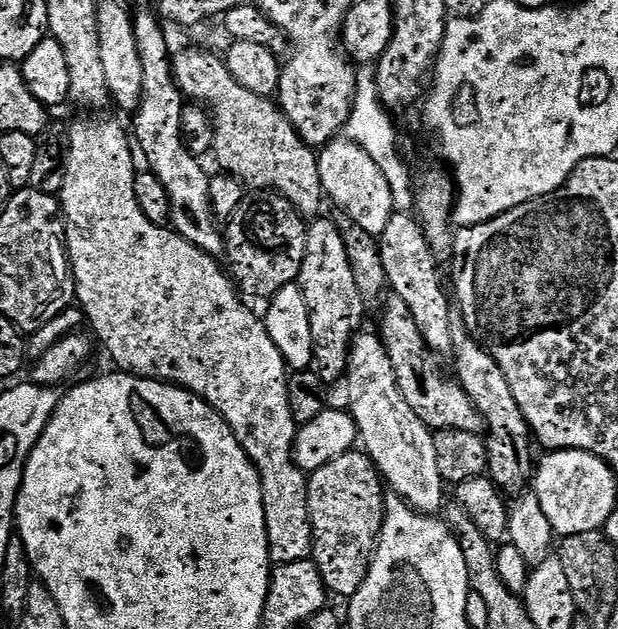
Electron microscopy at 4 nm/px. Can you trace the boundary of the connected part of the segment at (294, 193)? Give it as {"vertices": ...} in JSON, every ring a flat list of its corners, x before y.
{"vertices":[[185,49,181,54,173,57,173,78,177,80,181,87,181,96,190,102,196,103,204,107,210,114,213,122,213,147,212,156,217,156,217,161,222,165,224,172,228,176,238,180,249,191,268,191,270,193,280,193,282,197,286,197,292,205,301,212,302,217,306,219,317,219,322,216,321,208,327,205,325,188,323,187,323,179,319,175,319,163,317,162,318,154,315,152,314,146,305,142,295,131,295,127,287,119,287,115,281,110,280,104,274,103,268,97,260,97,255,95,255,91,247,91,247,87,239,87,239,83,235,83,235,75,231,75,231,71,225,65,224,56,208,53,205,49]]}

